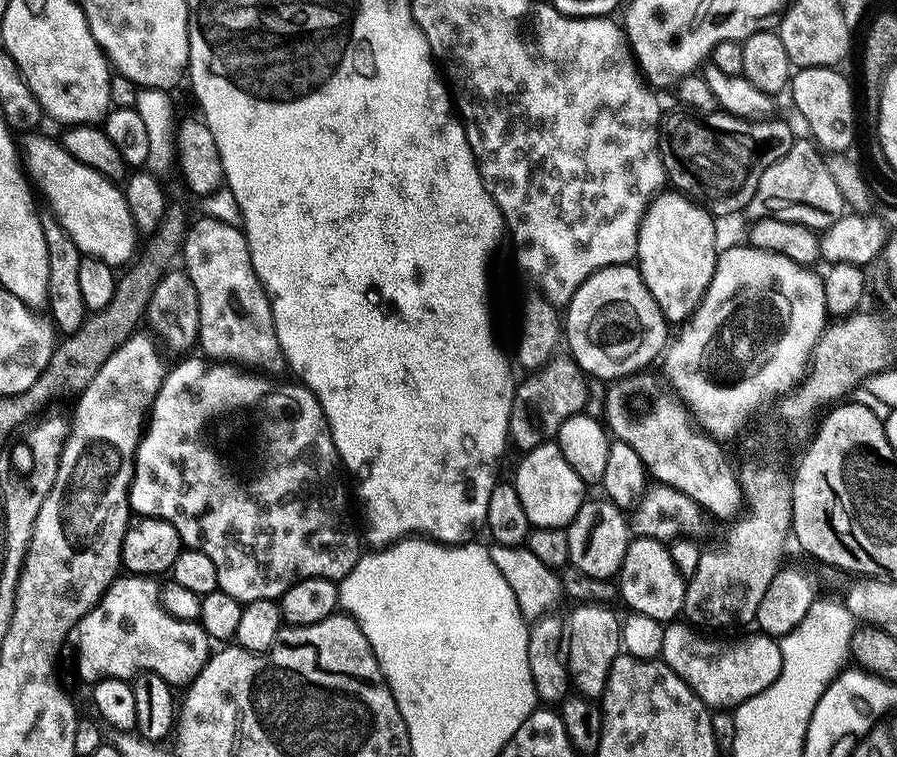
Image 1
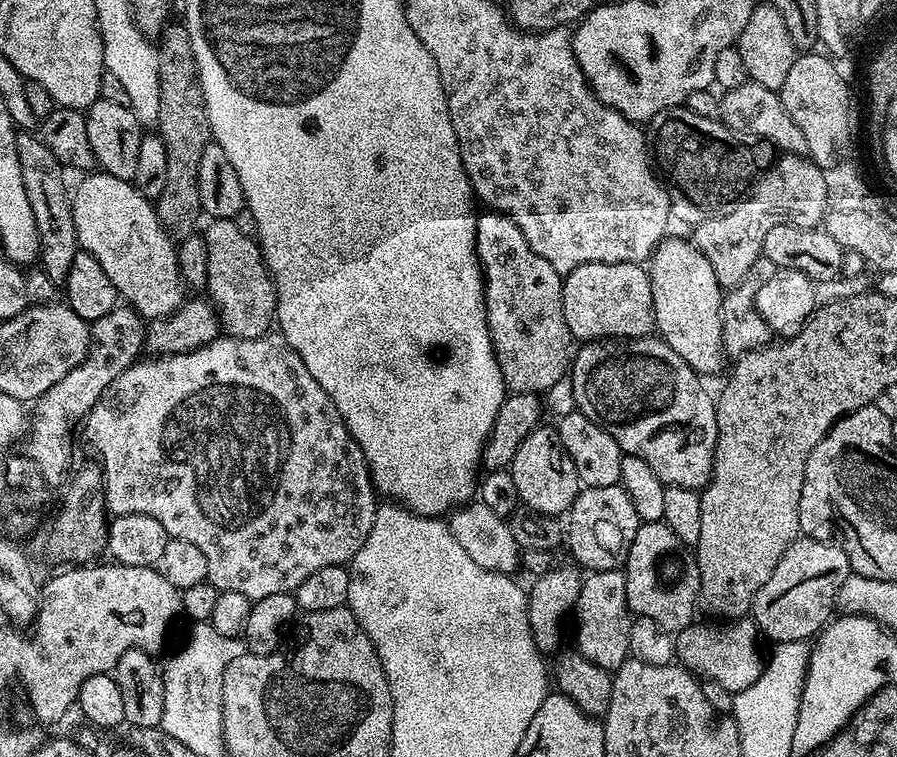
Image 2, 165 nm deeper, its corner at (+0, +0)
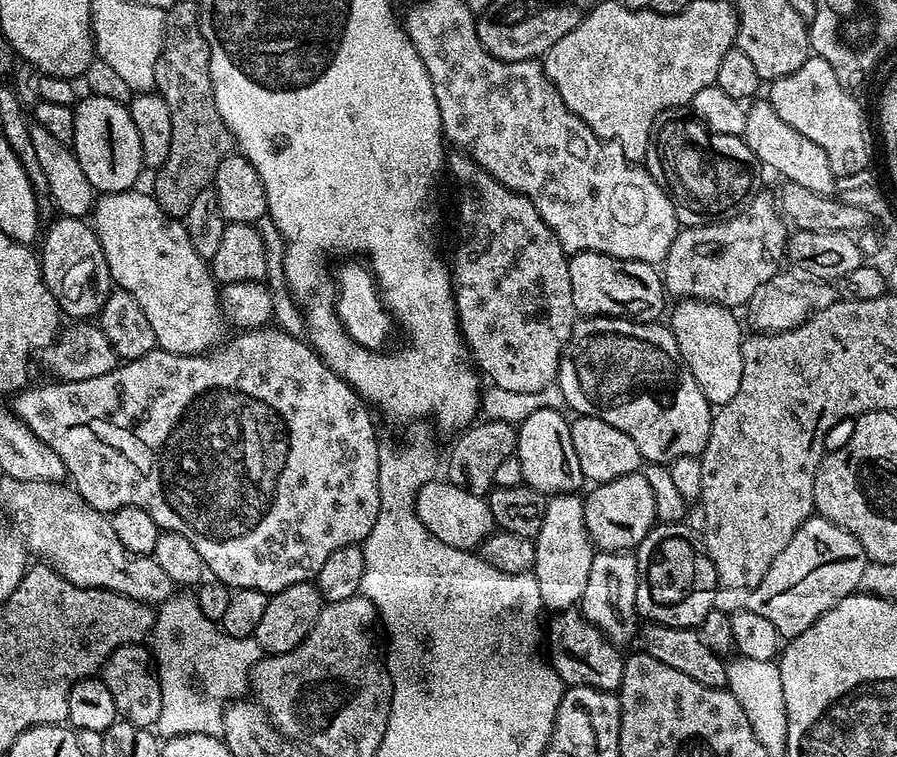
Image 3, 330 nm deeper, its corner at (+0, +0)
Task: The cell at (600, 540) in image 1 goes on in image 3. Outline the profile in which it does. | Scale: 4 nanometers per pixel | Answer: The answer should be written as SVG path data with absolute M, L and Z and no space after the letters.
M643 471L631 472L622 478L614 478L605 484L597 484L591 489L589 496L583 497L584 521L588 538L602 552L626 552L640 547L646 534L657 523L654 510L654 493L650 491L650 482L646 482Z

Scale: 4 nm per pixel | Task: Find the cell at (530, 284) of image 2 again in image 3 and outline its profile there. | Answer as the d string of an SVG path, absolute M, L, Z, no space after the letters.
M456 150L447 157L446 168L460 184L468 184L464 188L464 193L460 196L460 205L456 208L456 253L450 256L450 271L452 274L452 293L456 299L456 317L460 323L460 333L464 335L464 342L470 349L471 359L477 369L485 377L488 376L495 387L502 390L514 390L518 394L530 394L543 388L553 387L554 381L560 375L560 358L564 355L568 340L572 337L572 327L576 325L578 313L574 306L574 298L570 290L570 270L568 269L569 253L564 251L564 247L558 242L558 238L546 226L546 222L538 214L536 207L529 202L520 192L510 190L502 186L486 170L482 170L474 163L468 155Z

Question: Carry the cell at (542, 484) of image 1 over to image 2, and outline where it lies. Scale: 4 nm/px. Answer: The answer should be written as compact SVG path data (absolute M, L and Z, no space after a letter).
M547 426L533 430L524 439L522 446L518 446L518 454L514 454L510 471L514 486L518 486L521 505L547 516L559 517L567 513L578 493L582 491L578 470L574 470L574 462L570 462L570 454L566 454L562 446L559 431L552 429L551 432Z

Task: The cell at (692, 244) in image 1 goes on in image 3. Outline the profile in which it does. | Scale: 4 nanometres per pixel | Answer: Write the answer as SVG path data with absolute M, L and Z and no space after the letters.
M681 299L678 306L672 312L670 327L674 338L678 342L680 357L684 364L694 374L702 394L709 404L719 406L730 402L734 394L738 394L738 385L742 383L742 346L744 340L740 336L740 324L736 321L737 314L731 307L724 307L721 304L714 304L708 300Z

